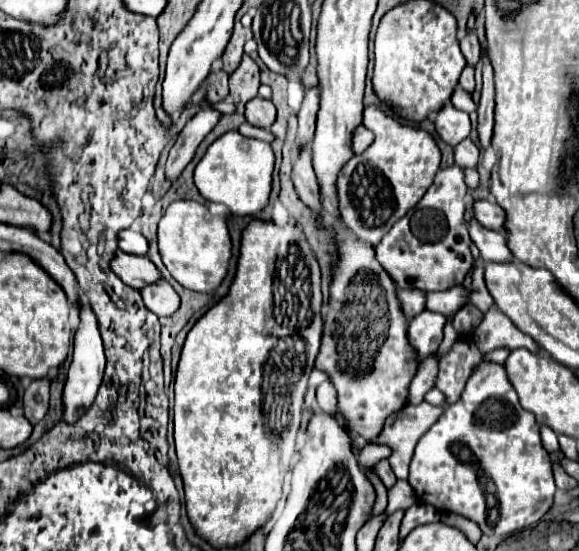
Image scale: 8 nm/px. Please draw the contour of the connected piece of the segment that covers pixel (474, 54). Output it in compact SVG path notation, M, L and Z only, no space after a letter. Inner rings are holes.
M467 34L467 36L461 40L461 50L463 50L463 56L465 56L467 64L471 64L471 66L477 66L477 64L479 64L481 48L479 48L477 34Z

